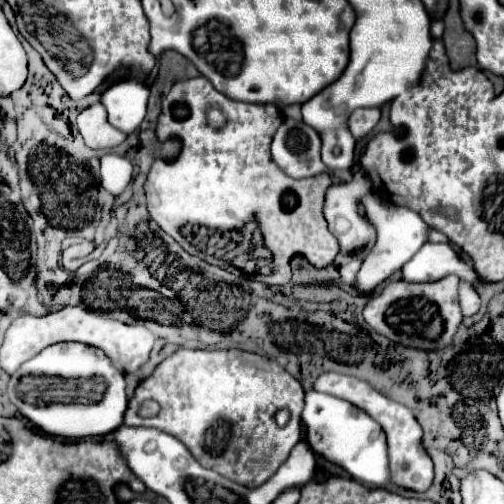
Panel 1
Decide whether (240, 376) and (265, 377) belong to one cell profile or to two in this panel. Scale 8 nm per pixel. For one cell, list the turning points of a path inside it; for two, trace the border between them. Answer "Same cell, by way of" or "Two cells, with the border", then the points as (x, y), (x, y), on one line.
Same cell, by way of (258, 380)

